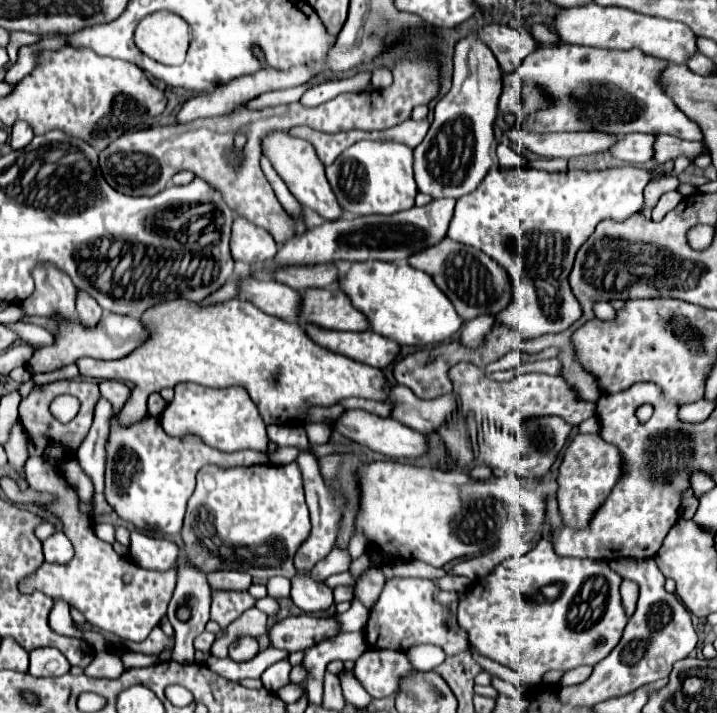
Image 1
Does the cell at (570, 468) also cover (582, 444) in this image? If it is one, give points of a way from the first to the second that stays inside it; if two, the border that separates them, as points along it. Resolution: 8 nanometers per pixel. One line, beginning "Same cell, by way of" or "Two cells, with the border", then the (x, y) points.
Same cell, by way of (570, 460)

